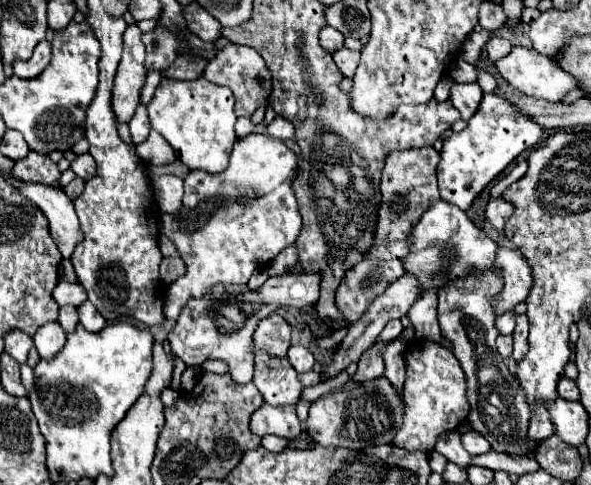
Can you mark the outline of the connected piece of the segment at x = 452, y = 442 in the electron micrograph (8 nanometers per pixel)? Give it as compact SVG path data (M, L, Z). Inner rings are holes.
M457 430L451 433L443 433L435 445L435 451L445 455L447 460L453 462L463 469L470 466L471 455L463 448Z

